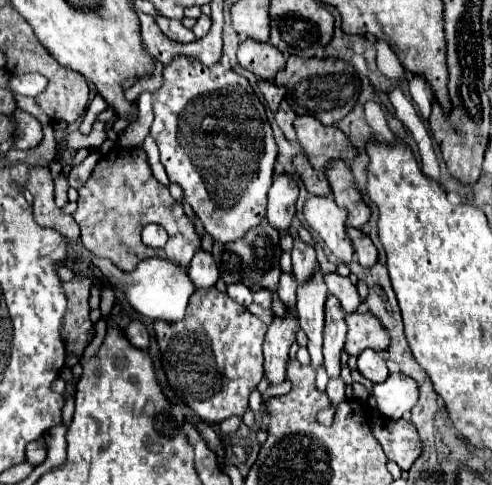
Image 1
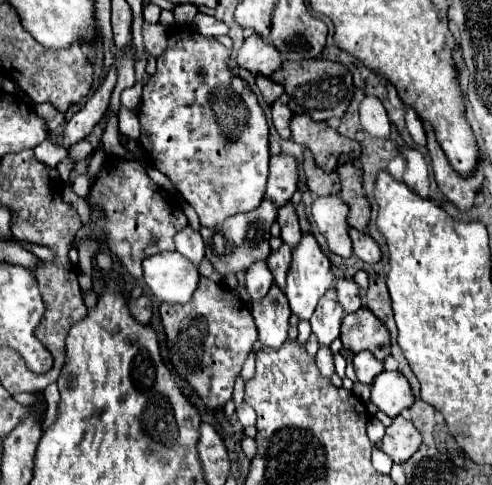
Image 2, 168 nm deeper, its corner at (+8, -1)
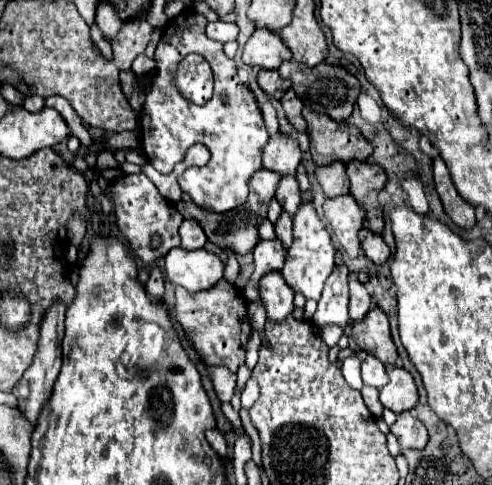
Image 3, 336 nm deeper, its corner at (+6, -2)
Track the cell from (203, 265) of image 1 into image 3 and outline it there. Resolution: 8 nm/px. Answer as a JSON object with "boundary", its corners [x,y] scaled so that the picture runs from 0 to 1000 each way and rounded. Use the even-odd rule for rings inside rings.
{"boundary":[[[374,452],[370,456],[366,489],[370,489],[370,509],[374,513],[411,513],[415,501],[419,501],[415,472],[394,452]]]}

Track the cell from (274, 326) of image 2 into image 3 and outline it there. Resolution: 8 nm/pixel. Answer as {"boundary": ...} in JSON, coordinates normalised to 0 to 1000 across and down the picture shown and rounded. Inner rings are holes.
{"boundary":[[[549,559],[549,567],[528,575],[528,608],[545,654],[557,662],[573,662],[598,641],[598,600],[589,600],[589,588],[573,575],[569,559]]]}

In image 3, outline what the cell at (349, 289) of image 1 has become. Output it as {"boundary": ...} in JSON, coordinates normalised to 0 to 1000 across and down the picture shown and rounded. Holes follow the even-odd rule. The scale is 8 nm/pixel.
{"boundary":[[[711,575],[711,654],[715,662],[736,662],[752,641],[756,612],[728,575]]]}

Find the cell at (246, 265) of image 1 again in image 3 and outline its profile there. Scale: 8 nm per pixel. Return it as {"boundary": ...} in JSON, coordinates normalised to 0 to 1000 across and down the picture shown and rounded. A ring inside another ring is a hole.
{"boundary":[[[520,353],[512,365],[508,365],[508,402],[504,402],[504,414],[492,423],[492,427],[480,427],[476,435],[459,435],[451,443],[443,439],[427,439],[427,435],[411,435],[398,419],[374,419],[374,414],[358,414],[358,435],[374,447],[374,452],[398,452],[423,497],[439,501],[443,509],[467,509],[476,522],[484,526],[500,526],[504,518],[512,518],[524,501],[524,464],[533,460],[533,452],[541,447],[541,431],[545,431],[545,419],[549,410],[557,406],[557,394],[561,394],[561,381],[565,381],[565,369],[569,361],[557,357],[557,353]]]}

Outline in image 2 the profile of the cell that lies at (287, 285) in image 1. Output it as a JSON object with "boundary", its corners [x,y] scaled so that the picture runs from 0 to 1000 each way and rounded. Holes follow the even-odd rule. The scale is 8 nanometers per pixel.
{"boundary":[[[573,503],[565,515],[557,515],[549,524],[549,532],[541,536],[549,561],[557,565],[557,581],[565,594],[577,594],[577,573],[585,565],[585,540],[593,536],[593,520],[581,503]]]}

